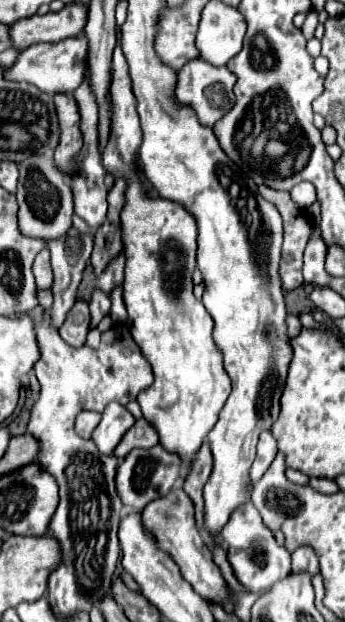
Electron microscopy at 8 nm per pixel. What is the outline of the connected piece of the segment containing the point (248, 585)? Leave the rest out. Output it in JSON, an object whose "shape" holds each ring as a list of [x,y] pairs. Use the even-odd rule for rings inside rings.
{"shape":[[[245,501],[241,509],[233,511],[233,517],[221,531],[223,543],[227,545],[227,559],[233,567],[237,581],[247,589],[247,593],[263,593],[269,585],[283,579],[291,571],[291,553],[277,545],[273,531],[261,521],[253,501]]]}

